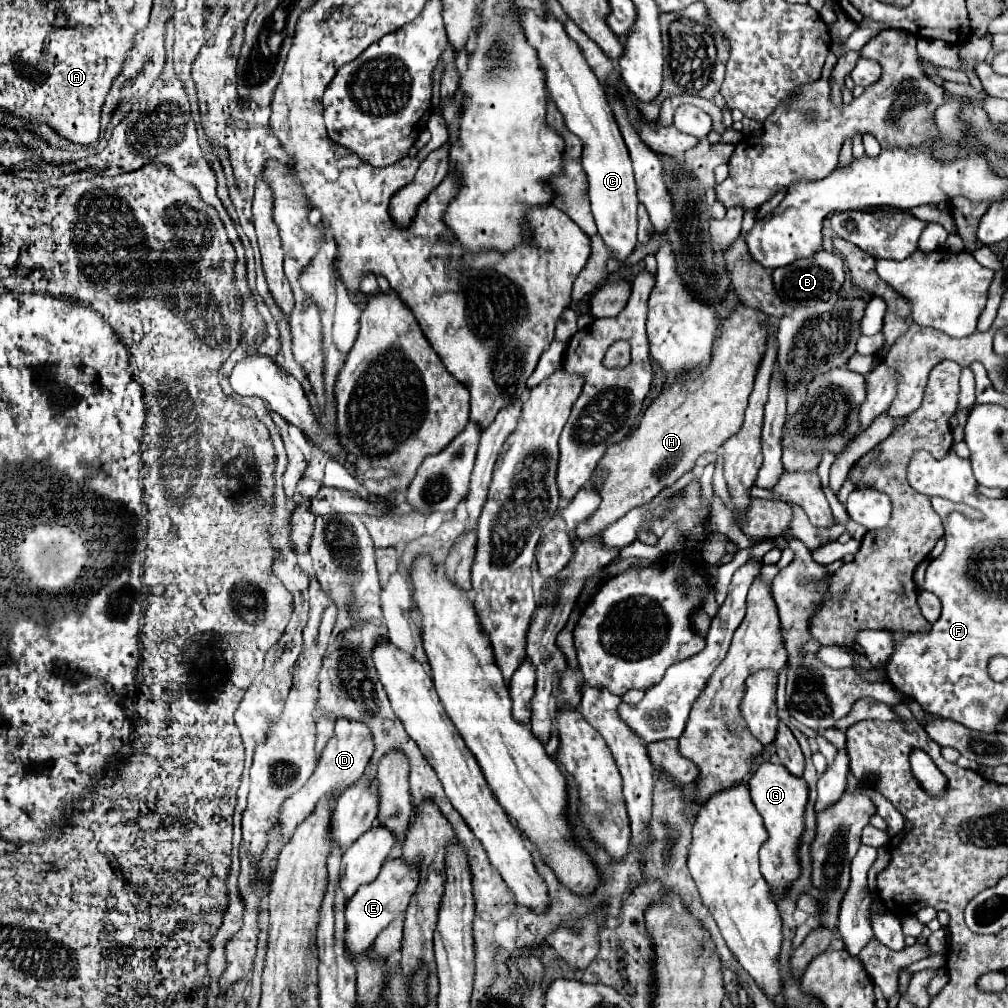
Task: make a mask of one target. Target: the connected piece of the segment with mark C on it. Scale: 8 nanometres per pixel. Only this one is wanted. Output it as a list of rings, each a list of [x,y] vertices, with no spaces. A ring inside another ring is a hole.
[[[533,11],[521,13],[521,25],[527,41],[537,49],[539,61],[547,77],[547,89],[551,99],[565,117],[567,127],[583,139],[583,169],[589,177],[591,211],[597,223],[597,231],[603,237],[605,247],[613,253],[613,259],[625,263],[637,247],[637,185],[629,151],[617,127],[615,115],[607,103],[605,91],[587,67],[587,61],[573,39],[567,37],[563,23],[551,13],[541,19]]]

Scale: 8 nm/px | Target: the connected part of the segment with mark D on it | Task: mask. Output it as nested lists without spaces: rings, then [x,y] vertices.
[[[341,717],[337,723],[335,723],[335,731],[333,731],[333,737],[329,739],[327,747],[323,749],[321,753],[321,759],[319,759],[319,765],[315,769],[315,773],[309,777],[309,781],[303,785],[301,791],[297,791],[295,795],[291,795],[285,803],[283,803],[283,809],[281,809],[281,825],[273,831],[269,831],[269,845],[267,849],[263,851],[263,857],[259,861],[259,873],[261,875],[269,875],[275,861],[277,861],[277,855],[279,851],[283,849],[283,845],[291,839],[291,833],[295,831],[295,827],[315,809],[315,803],[331,793],[331,791],[337,791],[341,793],[343,789],[347,789],[349,785],[353,785],[355,781],[359,781],[363,775],[365,775],[365,767],[373,755],[373,735],[371,735],[371,729],[367,729],[367,725],[359,723],[359,721],[351,721],[349,717]]]

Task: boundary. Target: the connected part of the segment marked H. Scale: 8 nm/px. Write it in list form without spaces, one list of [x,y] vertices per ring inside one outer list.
[[[737,305],[721,323],[719,337],[715,339],[715,349],[711,353],[711,361],[707,369],[701,373],[701,377],[691,379],[691,381],[669,381],[669,387],[663,389],[663,393],[647,407],[643,413],[639,425],[635,427],[633,433],[623,437],[623,441],[609,445],[607,453],[599,461],[599,477],[603,481],[597,481],[597,489],[601,493],[601,505],[595,511],[595,515],[581,523],[577,527],[579,539],[593,537],[601,531],[605,531],[611,523],[621,519],[627,511],[641,507],[645,503],[651,503],[653,497],[657,497],[665,487],[671,487],[679,477],[683,477],[687,471],[695,467],[695,461],[699,455],[711,451],[719,451],[719,447],[733,437],[741,425],[743,425],[743,413],[747,409],[747,399],[753,389],[755,373],[759,367],[759,361],[765,353],[765,343],[767,343],[767,323],[769,315],[761,313],[759,309]]]

